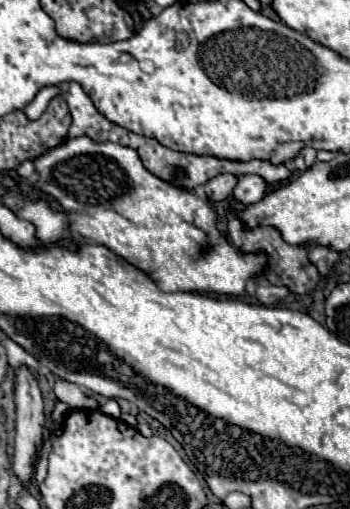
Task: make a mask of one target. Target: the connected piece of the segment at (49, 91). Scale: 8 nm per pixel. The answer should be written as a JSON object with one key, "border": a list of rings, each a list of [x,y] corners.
{"border":[[[45,86],[45,88],[41,88],[41,90],[37,92],[37,96],[25,106],[25,114],[27,114],[31,120],[37,120],[37,118],[43,114],[43,110],[47,108],[49,100],[51,100],[53,96],[59,96],[59,94],[63,94],[63,88],[61,88],[61,86]]]}

